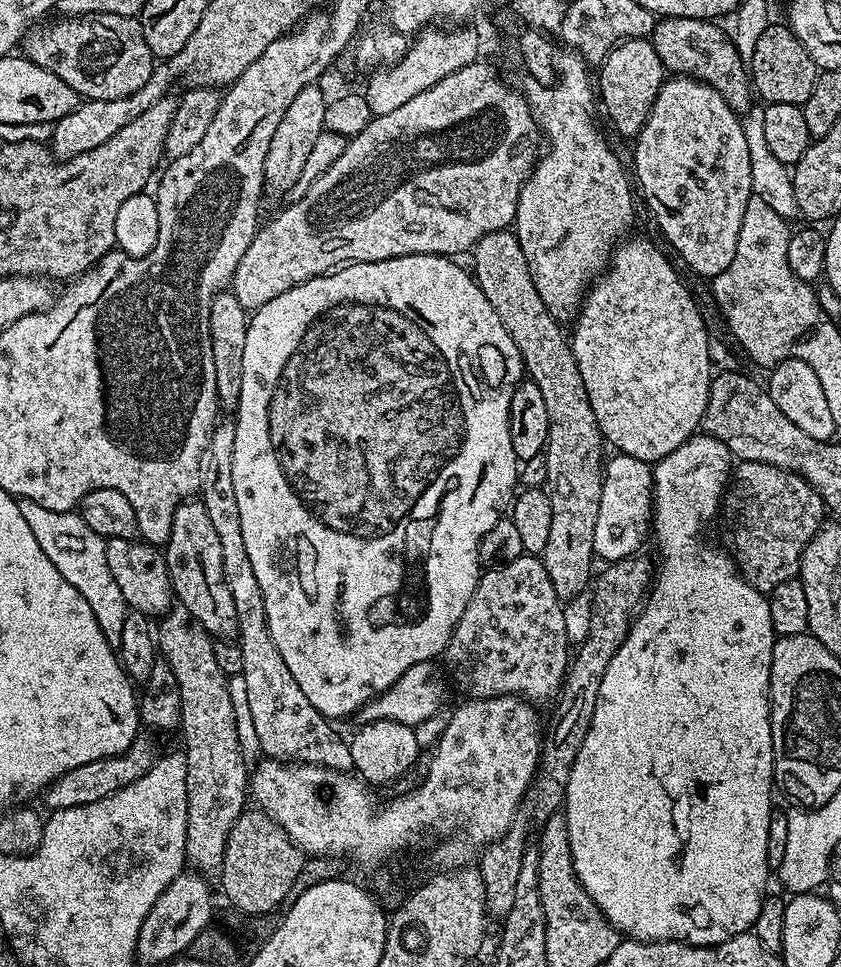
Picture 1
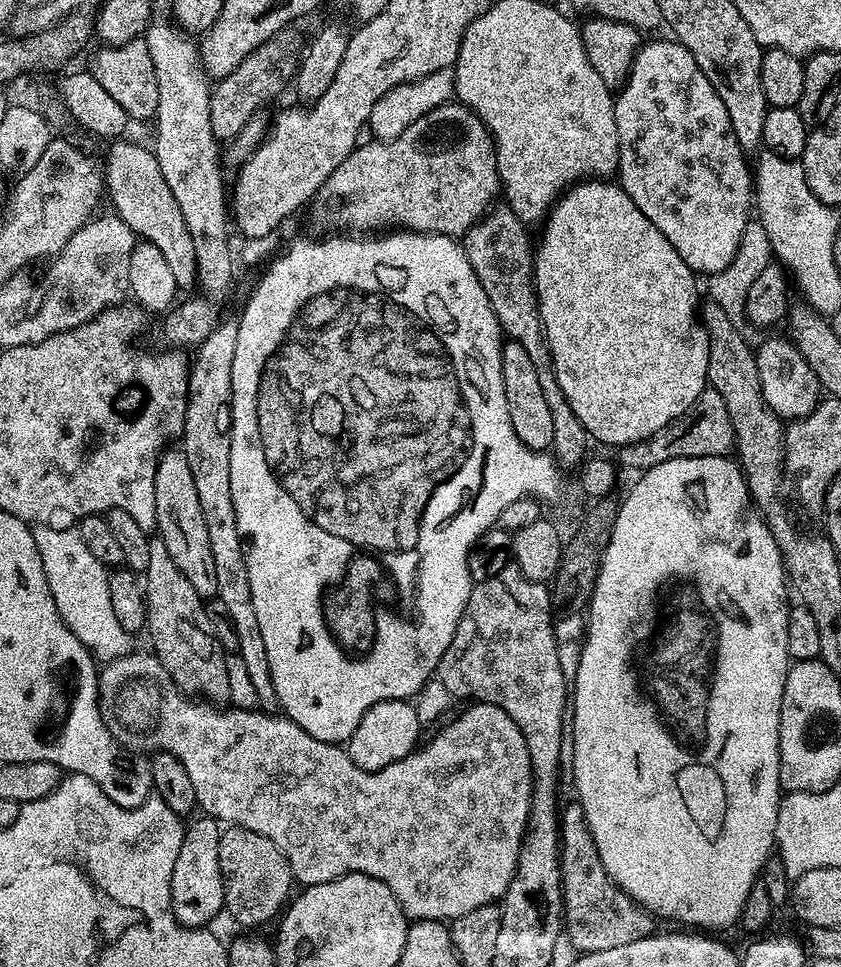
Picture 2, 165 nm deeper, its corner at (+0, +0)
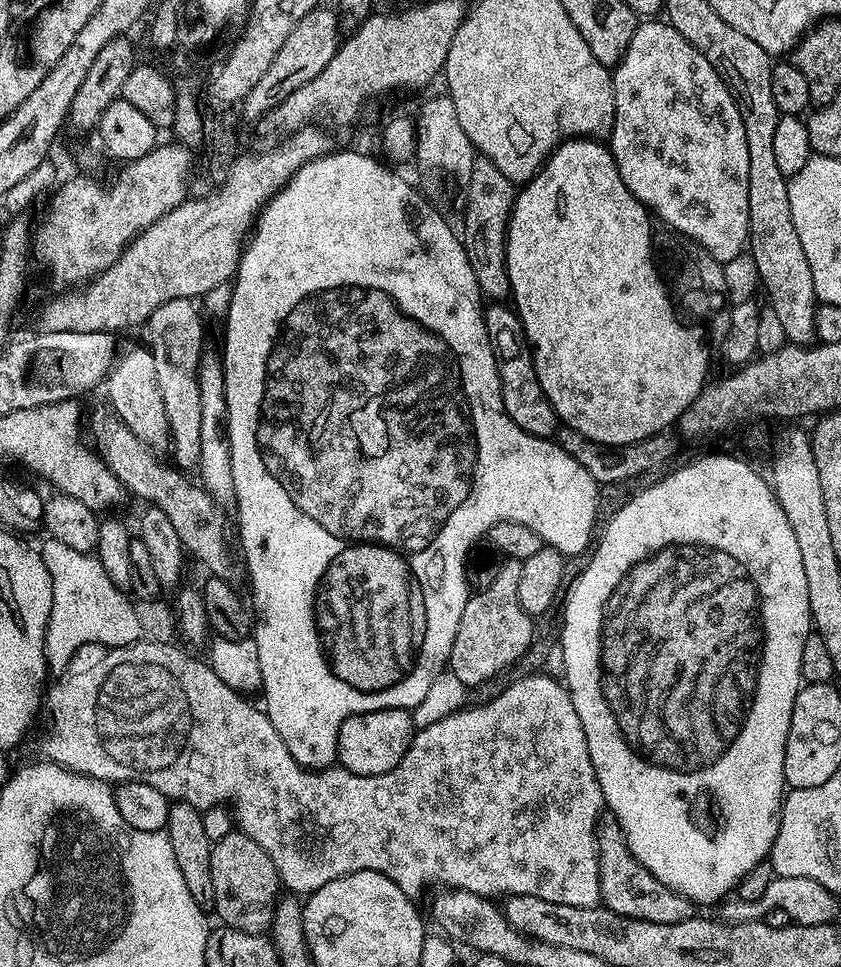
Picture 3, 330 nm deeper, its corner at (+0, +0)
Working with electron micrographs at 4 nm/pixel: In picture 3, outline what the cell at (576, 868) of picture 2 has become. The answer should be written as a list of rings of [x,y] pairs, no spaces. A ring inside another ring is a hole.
[[[609,811],[603,813],[596,826],[596,857],[600,863],[600,898],[603,907],[614,914],[654,923],[678,923],[694,916],[692,901],[670,890],[670,886],[662,886],[662,882],[658,882],[658,878],[654,878],[654,874],[634,858],[634,854],[630,854],[622,830]]]

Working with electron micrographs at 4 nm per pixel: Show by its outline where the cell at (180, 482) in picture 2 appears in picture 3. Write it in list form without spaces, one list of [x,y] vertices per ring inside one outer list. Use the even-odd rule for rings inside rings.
[[[147,347],[128,348],[115,357],[115,363],[106,377],[108,400],[111,411],[130,430],[134,430],[134,438],[142,442],[150,451],[164,454],[172,447],[170,422],[166,419],[166,405],[162,403],[162,389],[158,387],[158,377],[154,358]]]

